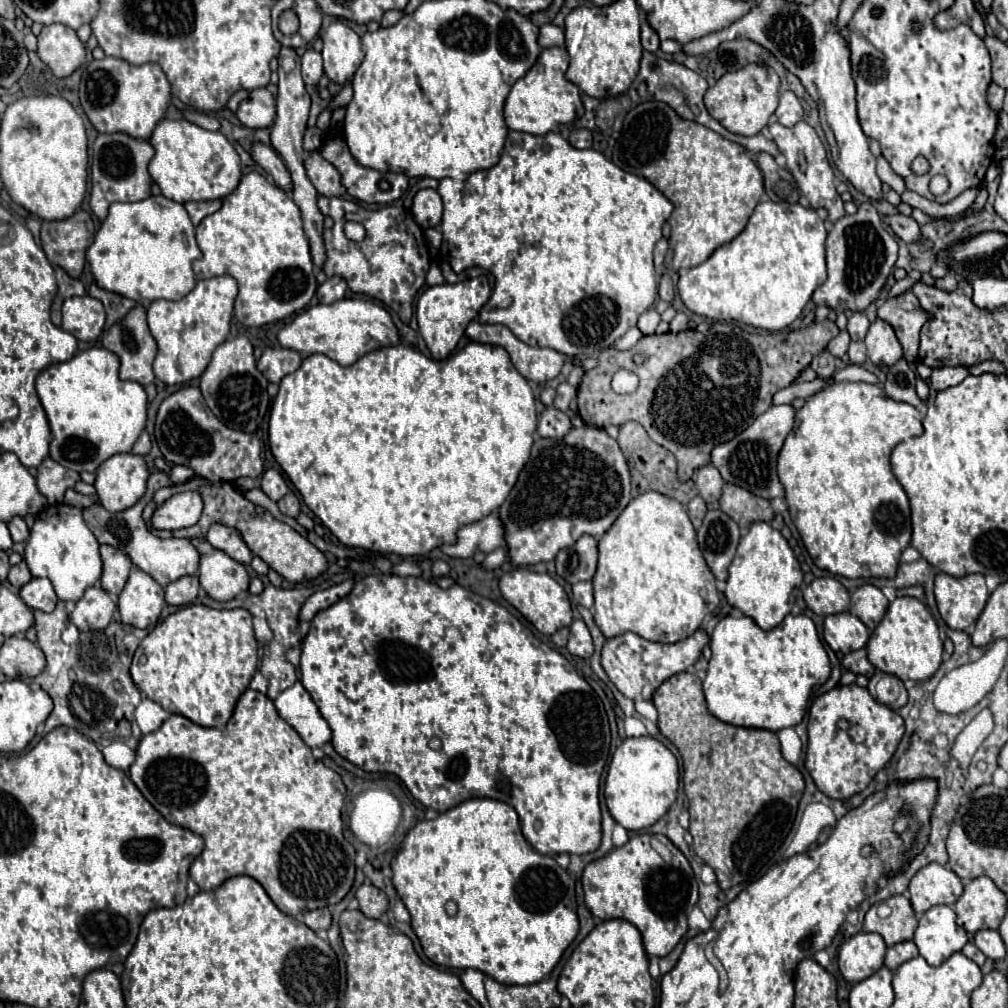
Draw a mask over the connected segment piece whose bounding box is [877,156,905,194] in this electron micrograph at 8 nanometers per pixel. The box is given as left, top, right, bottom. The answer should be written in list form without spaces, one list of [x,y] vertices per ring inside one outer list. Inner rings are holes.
[[[879,156],[879,164],[877,164],[877,174],[879,174],[879,178],[881,178],[881,182],[885,182],[885,184],[889,184],[897,194],[901,194],[903,190],[905,190],[905,184],[903,184],[903,178],[899,178],[893,170],[891,170],[891,166],[889,166],[889,162],[883,158],[883,156]]]

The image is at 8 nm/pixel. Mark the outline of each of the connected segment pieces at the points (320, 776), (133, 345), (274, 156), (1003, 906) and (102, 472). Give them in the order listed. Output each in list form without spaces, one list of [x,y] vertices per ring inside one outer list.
[[[245,690],[235,706],[235,712],[231,716],[231,720],[223,726],[223,728],[205,728],[199,726],[195,722],[191,722],[185,716],[179,714],[171,714],[167,718],[167,722],[163,722],[163,726],[147,736],[143,736],[139,740],[141,748],[137,748],[137,756],[135,762],[131,764],[129,776],[133,780],[133,784],[139,788],[139,792],[149,800],[149,804],[167,820],[173,822],[177,826],[189,828],[191,832],[199,834],[205,840],[205,848],[201,852],[199,858],[195,858],[195,862],[191,864],[189,876],[191,880],[201,888],[201,890],[215,890],[217,886],[221,886],[227,878],[239,876],[239,874],[247,874],[251,878],[255,878],[265,892],[269,894],[269,898],[275,902],[275,906],[289,914],[289,916],[297,916],[299,912],[307,912],[307,910],[317,910],[317,908],[325,908],[325,906],[335,906],[337,902],[343,900],[343,896],[351,890],[353,886],[353,878],[355,878],[355,848],[343,838],[343,820],[341,820],[341,808],[345,804],[345,786],[339,778],[337,772],[329,770],[321,760],[315,760],[311,754],[311,748],[301,740],[301,736],[277,714],[273,702],[255,690]]]
[[[143,306],[133,308],[121,322],[111,326],[103,334],[103,346],[119,356],[119,360],[121,360],[119,378],[121,380],[133,380],[133,382],[139,382],[141,386],[147,386],[147,384],[153,382],[155,376],[153,376],[153,368],[151,366],[153,366],[153,360],[155,360],[155,354],[157,354],[157,344],[155,344],[151,332],[147,328]]]
[[[255,142],[253,148],[251,148],[251,156],[253,156],[253,162],[259,164],[273,178],[273,182],[277,186],[281,186],[281,188],[291,186],[289,170],[285,168],[283,160],[279,158],[279,154],[271,146],[265,146],[261,142]]]
[[[979,876],[965,886],[953,910],[957,914],[957,924],[969,934],[975,934],[979,930],[999,926],[1007,912],[1007,896],[991,878]]]
[[[115,454],[99,466],[93,486],[101,506],[119,512],[133,506],[145,494],[147,476],[149,472],[141,456]]]

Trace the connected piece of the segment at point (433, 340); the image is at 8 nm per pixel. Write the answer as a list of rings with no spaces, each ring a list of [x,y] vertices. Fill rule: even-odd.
[[[485,276],[465,280],[459,284],[431,286],[431,288],[423,290],[423,294],[417,300],[415,316],[419,322],[419,334],[423,336],[427,348],[435,360],[445,360],[457,348],[461,336],[465,334],[465,328],[469,326],[471,320],[477,318],[481,306],[489,300],[489,296],[491,296],[491,286]]]

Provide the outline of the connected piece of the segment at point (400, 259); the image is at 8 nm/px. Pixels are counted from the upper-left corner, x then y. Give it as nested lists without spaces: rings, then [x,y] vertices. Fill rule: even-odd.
[[[319,196],[319,210],[323,216],[331,216],[335,226],[323,232],[327,260],[323,272],[327,278],[341,276],[355,294],[365,294],[375,298],[397,312],[403,324],[409,324],[413,316],[413,302],[417,292],[425,284],[425,274],[429,270],[429,252],[423,230],[417,226],[413,214],[403,206],[381,206],[379,210],[367,210],[353,200],[341,196]],[[347,220],[361,222],[367,230],[363,242],[351,242],[343,234],[343,224]]]

